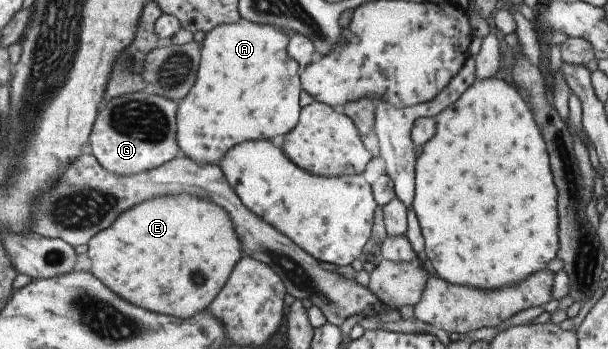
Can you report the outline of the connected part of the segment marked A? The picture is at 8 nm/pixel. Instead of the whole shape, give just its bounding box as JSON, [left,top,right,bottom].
[175,18,299,166]

